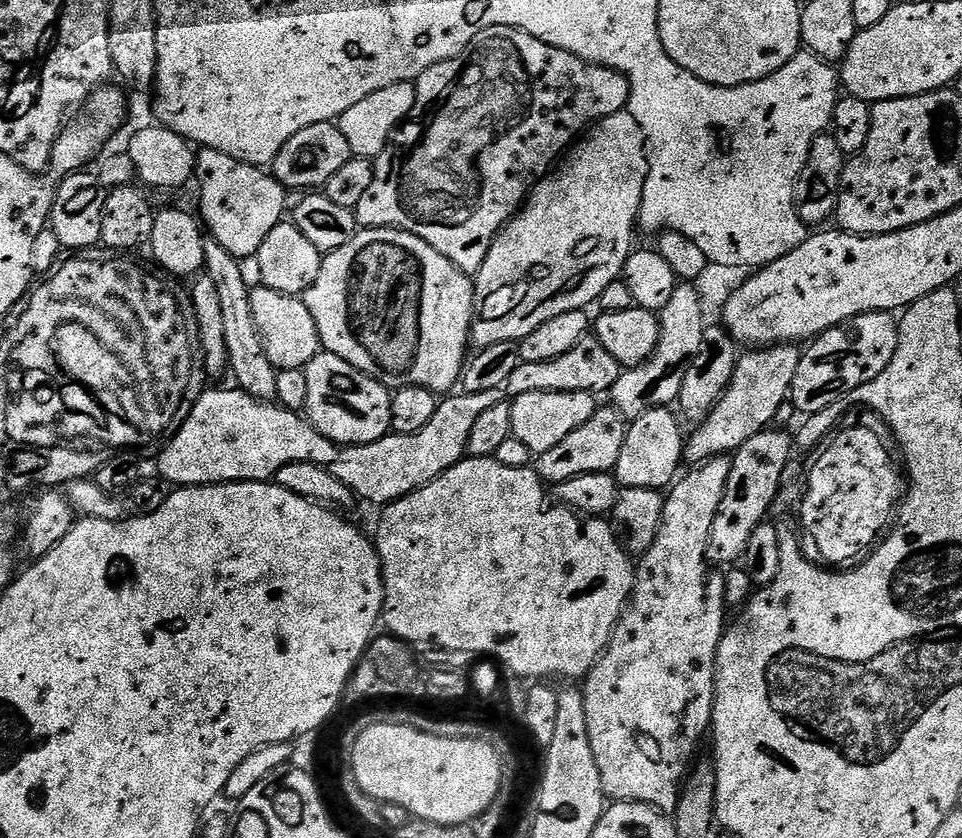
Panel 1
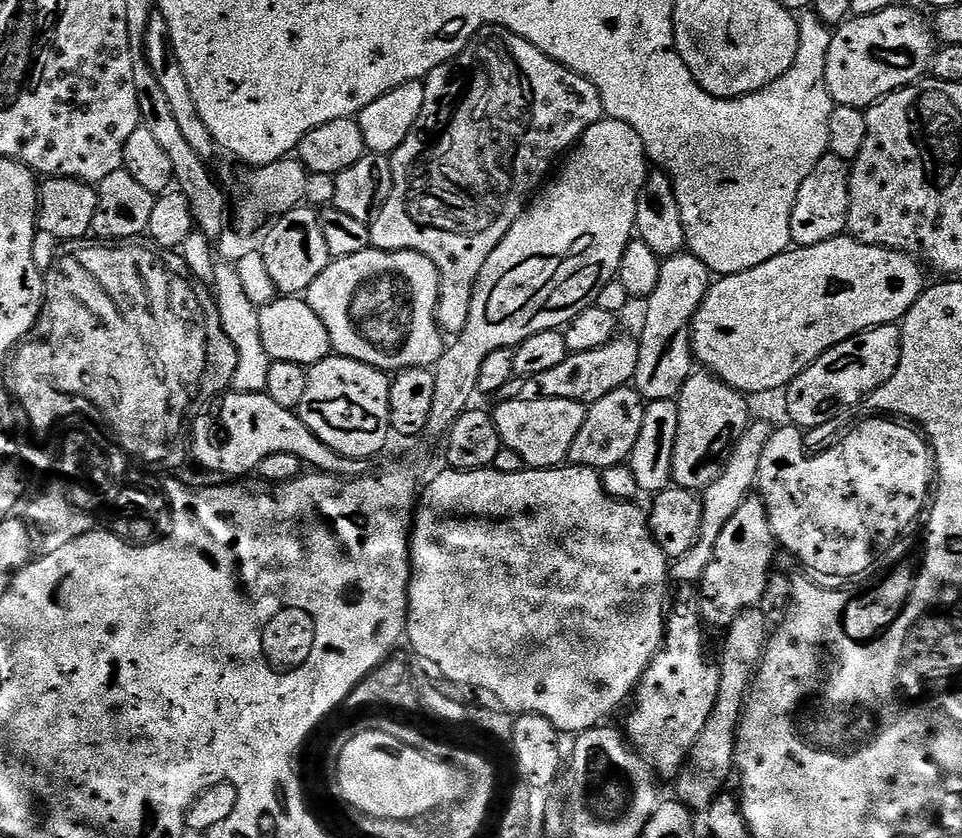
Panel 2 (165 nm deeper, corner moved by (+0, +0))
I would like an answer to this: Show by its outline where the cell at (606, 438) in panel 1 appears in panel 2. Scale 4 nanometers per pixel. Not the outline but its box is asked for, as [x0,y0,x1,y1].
[568,386,645,470]

